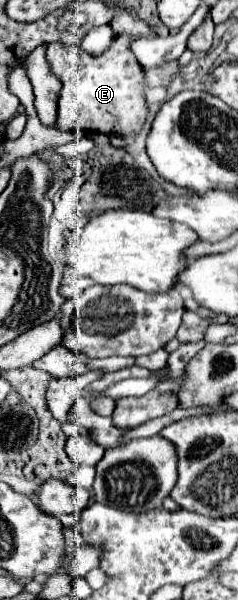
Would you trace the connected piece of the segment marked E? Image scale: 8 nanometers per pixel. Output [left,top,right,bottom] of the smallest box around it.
[46,34,148,138]

